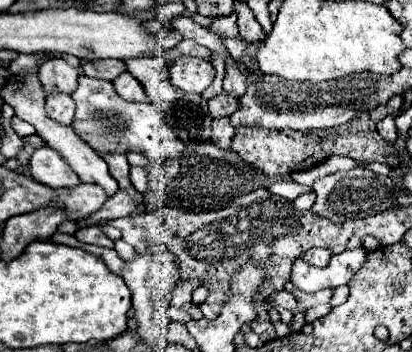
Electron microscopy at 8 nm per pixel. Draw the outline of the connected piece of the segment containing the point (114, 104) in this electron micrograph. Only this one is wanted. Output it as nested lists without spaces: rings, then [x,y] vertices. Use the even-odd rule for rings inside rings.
[[[85,74],[79,76],[79,86],[73,92],[75,100],[75,120],[72,123],[75,133],[85,140],[97,152],[143,152],[149,160],[165,162],[169,158],[181,158],[185,144],[177,140],[175,132],[165,122],[165,116],[153,104],[139,104],[123,100],[111,82],[89,78]]]

